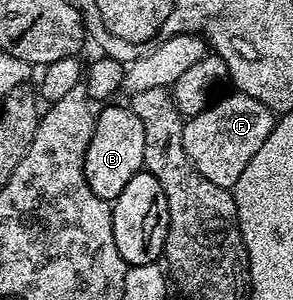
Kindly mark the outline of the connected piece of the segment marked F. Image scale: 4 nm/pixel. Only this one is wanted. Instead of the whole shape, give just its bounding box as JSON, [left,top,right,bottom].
[183,90,277,189]

